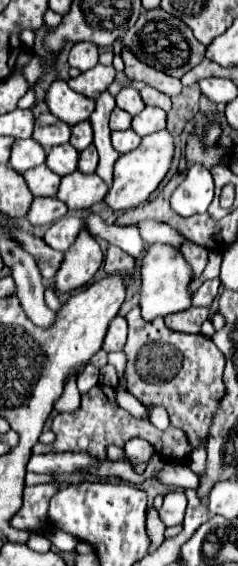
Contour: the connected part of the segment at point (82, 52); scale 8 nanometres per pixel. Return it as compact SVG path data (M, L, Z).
M78 42L72 46L68 64L78 70L90 70L92 66L98 64L98 46L92 42Z

